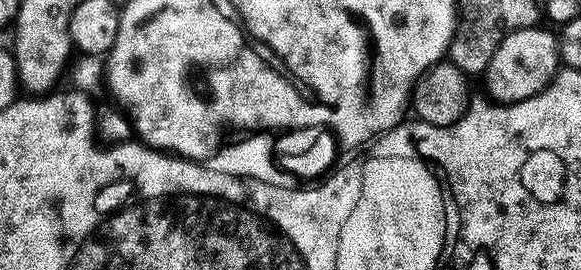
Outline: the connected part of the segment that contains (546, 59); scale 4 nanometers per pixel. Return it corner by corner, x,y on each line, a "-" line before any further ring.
535,27
512,31
496,47
496,55
492,55
492,63
488,63
484,74
486,89
495,102
510,105
513,101
523,101
534,97
548,88
563,64
560,37
553,28

